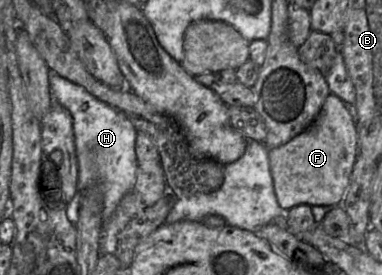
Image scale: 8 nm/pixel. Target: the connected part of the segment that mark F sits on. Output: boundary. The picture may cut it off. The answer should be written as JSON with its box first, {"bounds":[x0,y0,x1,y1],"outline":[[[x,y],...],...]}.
{"bounds":[269,93,357,211],"outline":[[[330,93],[318,116],[302,133],[288,143],[269,150],[269,165],[274,191],[283,211],[307,204],[335,206],[342,204],[357,158],[356,123],[345,103]]]}

